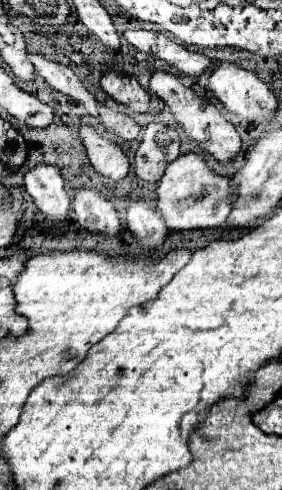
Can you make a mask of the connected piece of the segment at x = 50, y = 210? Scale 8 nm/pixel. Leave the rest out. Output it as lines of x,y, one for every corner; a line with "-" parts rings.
39,163
25,171
25,189
33,197
39,211
47,221
59,225
67,221
69,215
69,195
65,191
65,183
59,167

